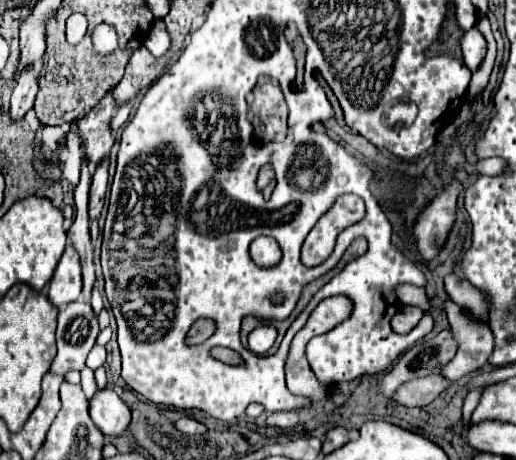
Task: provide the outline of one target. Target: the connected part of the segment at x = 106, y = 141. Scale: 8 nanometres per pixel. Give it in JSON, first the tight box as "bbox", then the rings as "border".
{"bbox":[73,92,117,166],"border":[[[109,92],[91,112],[87,112],[81,120],[73,122],[79,134],[83,156],[87,162],[95,166],[99,166],[103,158],[107,158],[111,152],[113,136],[109,130],[109,122],[115,112],[117,112],[117,104]]]}

